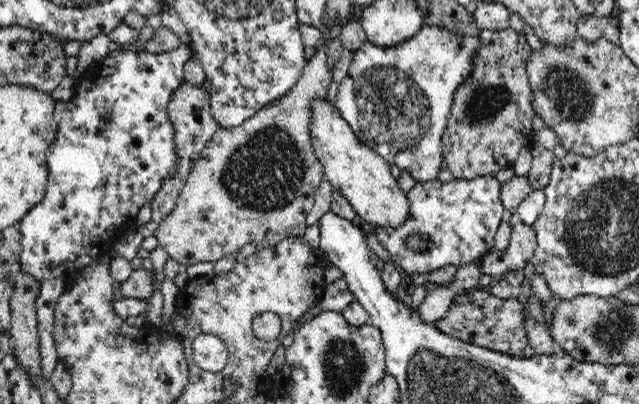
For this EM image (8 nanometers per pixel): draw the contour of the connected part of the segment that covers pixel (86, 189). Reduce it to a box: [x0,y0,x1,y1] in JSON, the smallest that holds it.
[17,44,195,383]

